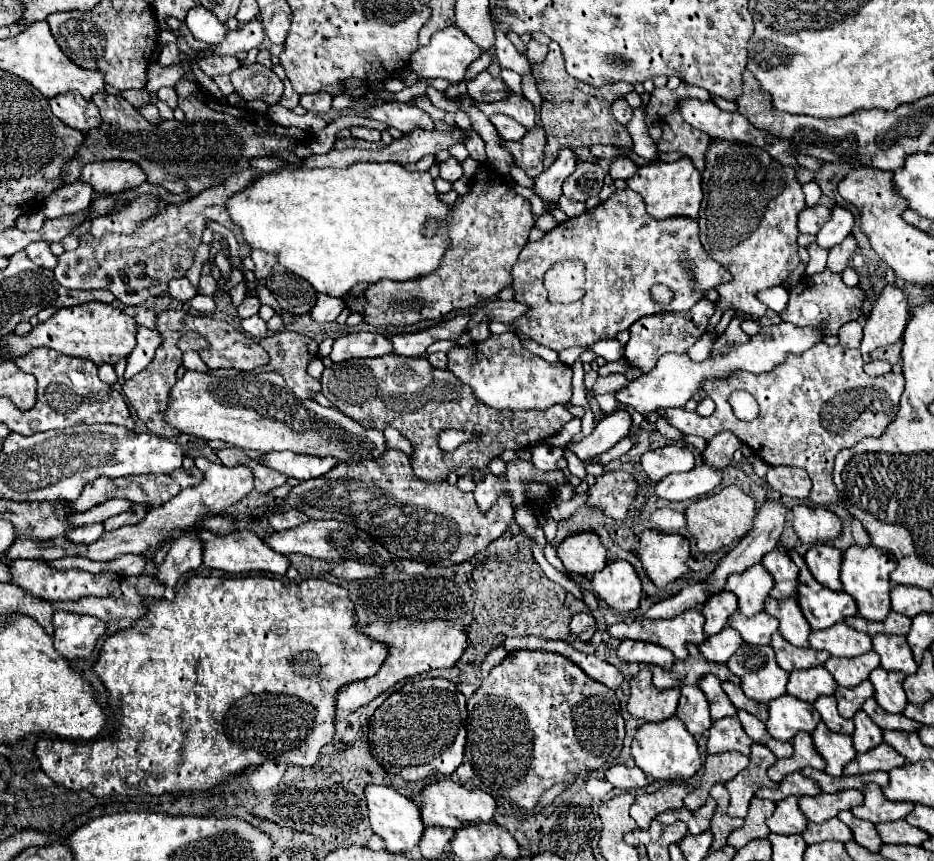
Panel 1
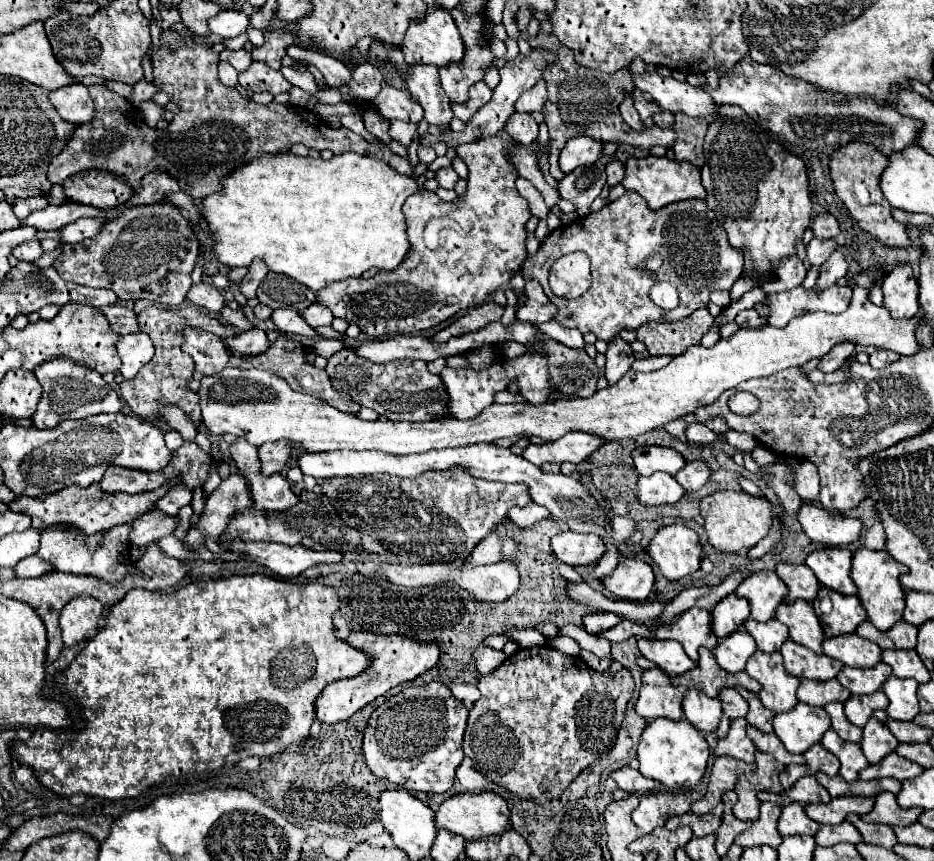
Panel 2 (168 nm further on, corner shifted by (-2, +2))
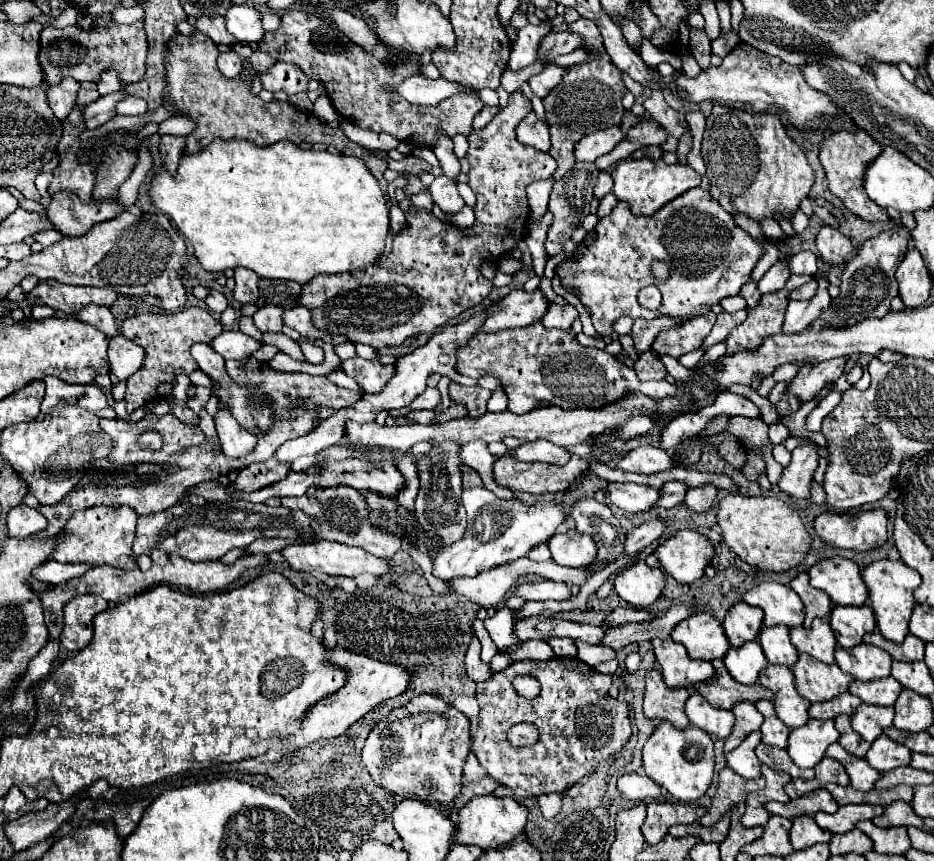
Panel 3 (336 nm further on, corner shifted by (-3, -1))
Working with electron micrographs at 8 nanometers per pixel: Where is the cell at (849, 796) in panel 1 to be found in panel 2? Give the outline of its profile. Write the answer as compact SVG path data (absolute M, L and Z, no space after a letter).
M843 796L833 798L829 804L807 804L805 812L811 820L819 824L841 824L847 814L867 814L873 808L873 798L859 798L859 796Z

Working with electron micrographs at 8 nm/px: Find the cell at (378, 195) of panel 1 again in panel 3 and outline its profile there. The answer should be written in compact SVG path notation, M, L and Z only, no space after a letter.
M216 139L214 143L210 143L204 151L200 151L196 155L182 155L176 177L170 177L166 173L166 169L160 169L160 173L150 183L150 197L152 197L152 205L156 205L162 213L166 213L170 219L176 221L178 229L192 243L194 255L198 257L200 265L206 271L214 271L214 273L222 273L226 269L236 269L236 267L248 267L264 279L288 279L288 281L306 285L316 275L336 275L336 273L346 273L346 271L360 271L362 267L372 265L384 253L386 237L390 233L390 211L388 211L388 205L384 199L384 193L382 193L378 181L374 179L374 175L370 175L370 169L366 167L366 163L362 163L362 159L354 159L352 155L332 155L328 151L324 151L324 153L310 151L310 149L304 151L298 145L294 145L292 141L278 141L268 147L258 147L254 143L240 141L240 139L230 139L230 141Z

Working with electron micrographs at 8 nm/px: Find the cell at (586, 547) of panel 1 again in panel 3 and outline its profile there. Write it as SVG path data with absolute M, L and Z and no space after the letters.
M578 531L556 533L550 537L548 547L554 561L564 567L586 567L596 559L596 545L592 537Z

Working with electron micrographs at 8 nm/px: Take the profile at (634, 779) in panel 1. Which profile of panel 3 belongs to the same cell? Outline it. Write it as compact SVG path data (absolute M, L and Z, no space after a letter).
M626 773L618 779L618 789L624 797L632 801L654 801L660 797L660 785L656 785L650 777L638 773Z

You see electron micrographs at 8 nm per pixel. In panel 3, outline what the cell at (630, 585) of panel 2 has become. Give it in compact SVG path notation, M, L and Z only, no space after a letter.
M644 561L624 569L614 579L614 589L620 599L634 607L652 605L664 589L664 571L660 567L648 567Z

